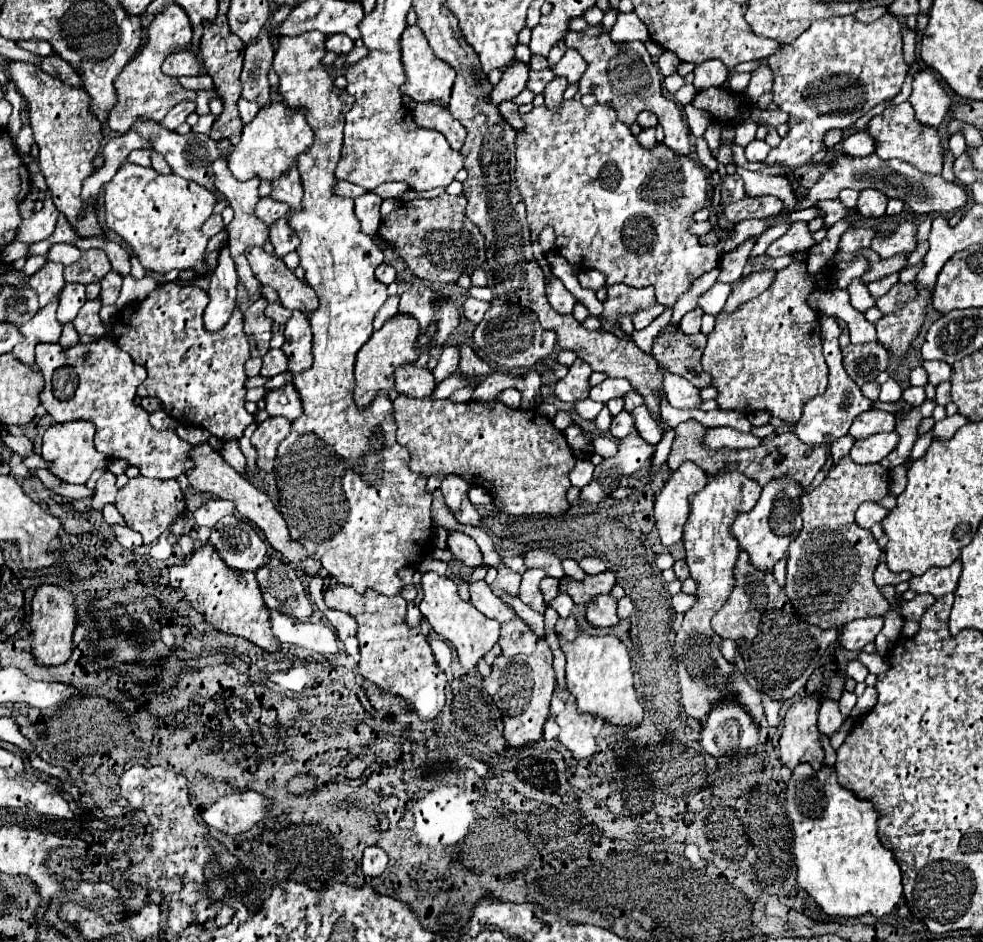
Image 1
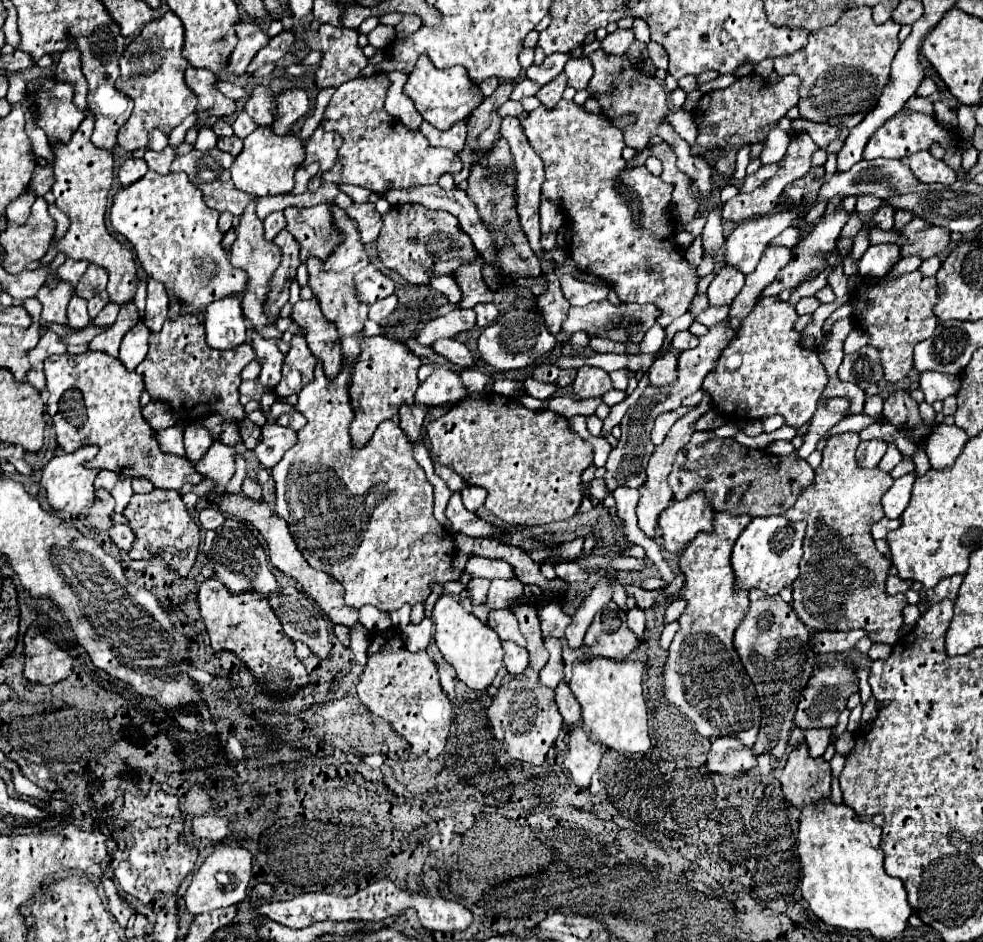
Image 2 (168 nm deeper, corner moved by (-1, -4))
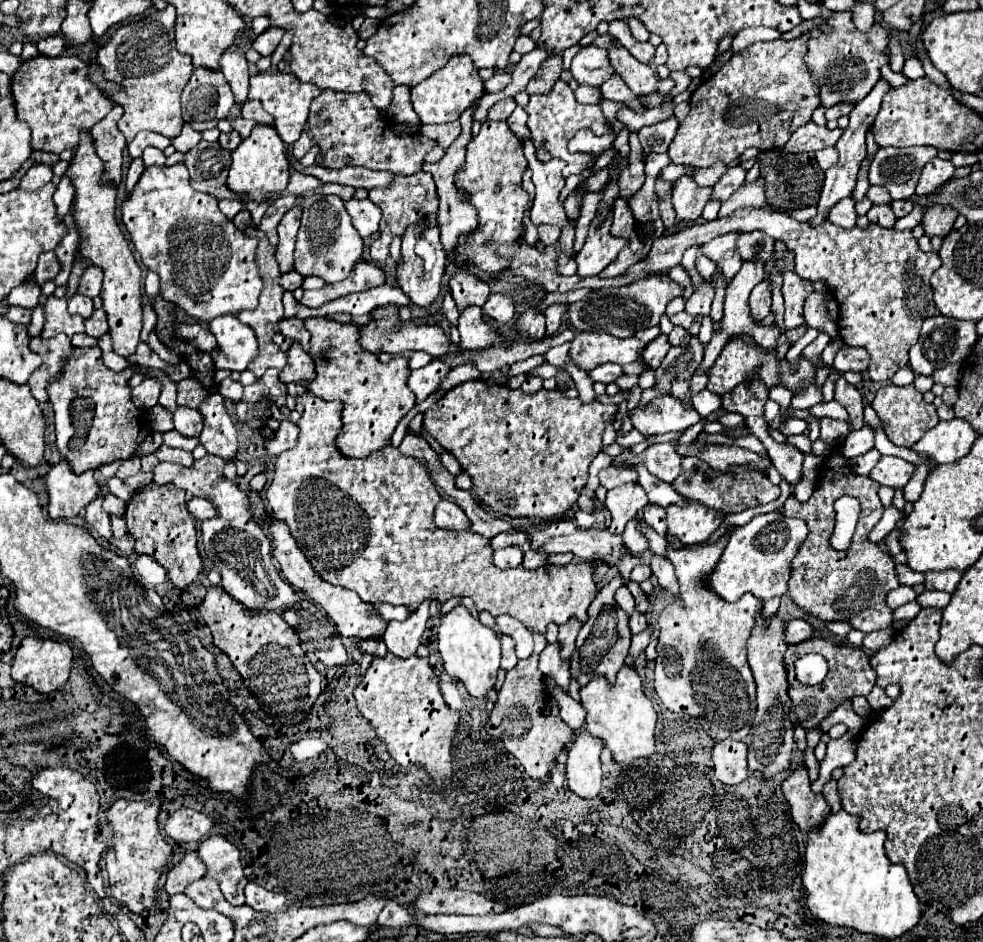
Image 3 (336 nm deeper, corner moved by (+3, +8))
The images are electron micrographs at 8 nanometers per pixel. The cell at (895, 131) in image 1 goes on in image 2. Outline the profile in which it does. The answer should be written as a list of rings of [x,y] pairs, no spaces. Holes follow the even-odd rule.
[[[918,151],[914,155],[908,155],[908,165],[914,171],[914,175],[922,183],[944,183],[950,185],[958,179],[958,175],[942,161],[932,157],[930,151]]]

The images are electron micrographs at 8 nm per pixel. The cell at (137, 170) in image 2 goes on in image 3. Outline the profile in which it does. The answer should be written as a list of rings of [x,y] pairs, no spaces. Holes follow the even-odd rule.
[[[134,159],[132,165],[130,165],[130,169],[128,169],[128,177],[126,177],[126,189],[128,189],[128,191],[134,189],[134,185],[138,183],[142,171],[144,171],[144,163],[142,163],[142,159]]]

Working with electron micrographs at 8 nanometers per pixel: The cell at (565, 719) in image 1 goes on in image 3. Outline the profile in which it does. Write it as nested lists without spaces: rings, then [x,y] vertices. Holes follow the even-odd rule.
[[[582,731],[568,747],[568,789],[582,799],[594,799],[600,793],[602,747],[602,739],[592,737],[588,731]]]

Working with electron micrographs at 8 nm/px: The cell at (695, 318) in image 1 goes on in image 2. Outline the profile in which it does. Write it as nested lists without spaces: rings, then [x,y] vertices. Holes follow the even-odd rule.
[[[678,331],[672,339],[672,349],[674,351],[686,351],[686,349],[692,349],[698,345],[698,337],[692,335],[690,331]]]

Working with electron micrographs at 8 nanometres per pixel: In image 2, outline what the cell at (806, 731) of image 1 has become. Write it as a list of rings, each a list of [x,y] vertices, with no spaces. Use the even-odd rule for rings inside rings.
[[[806,741],[790,751],[780,775],[786,799],[800,809],[812,801],[830,797],[830,779],[830,763],[824,757],[810,757]]]

